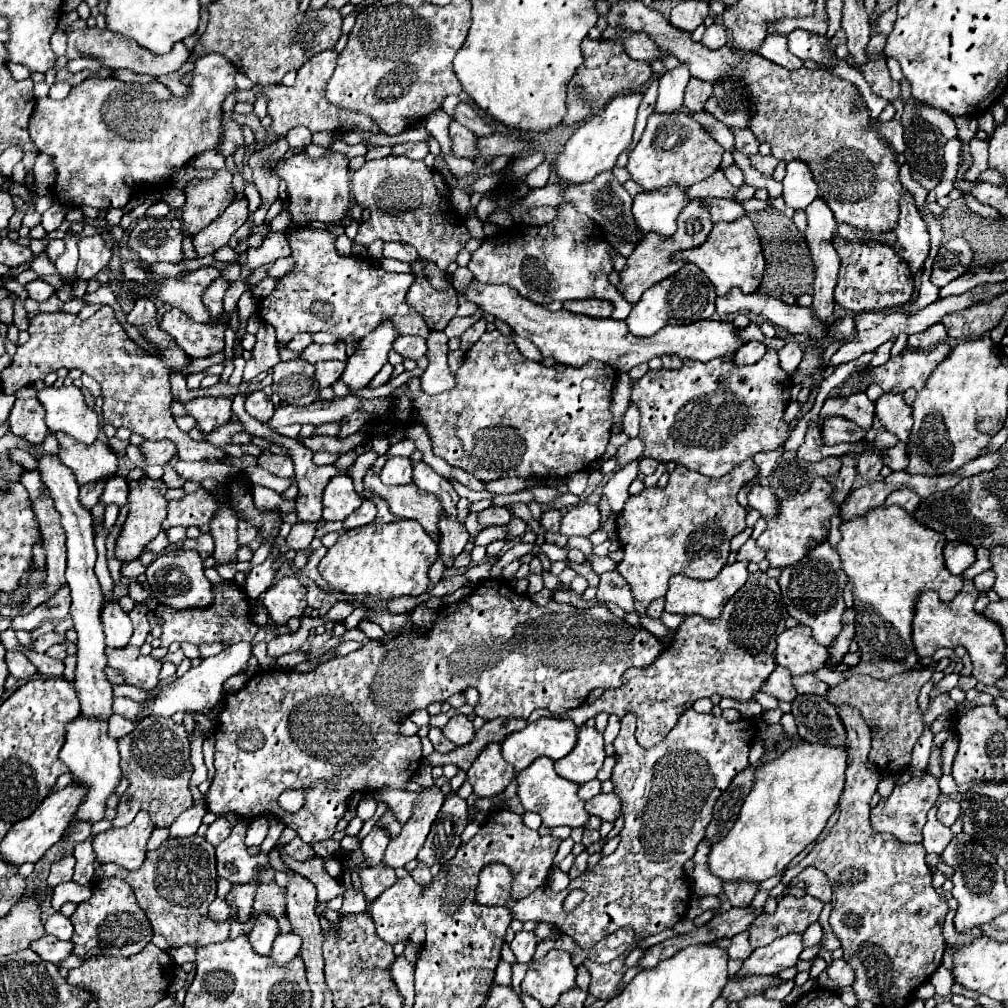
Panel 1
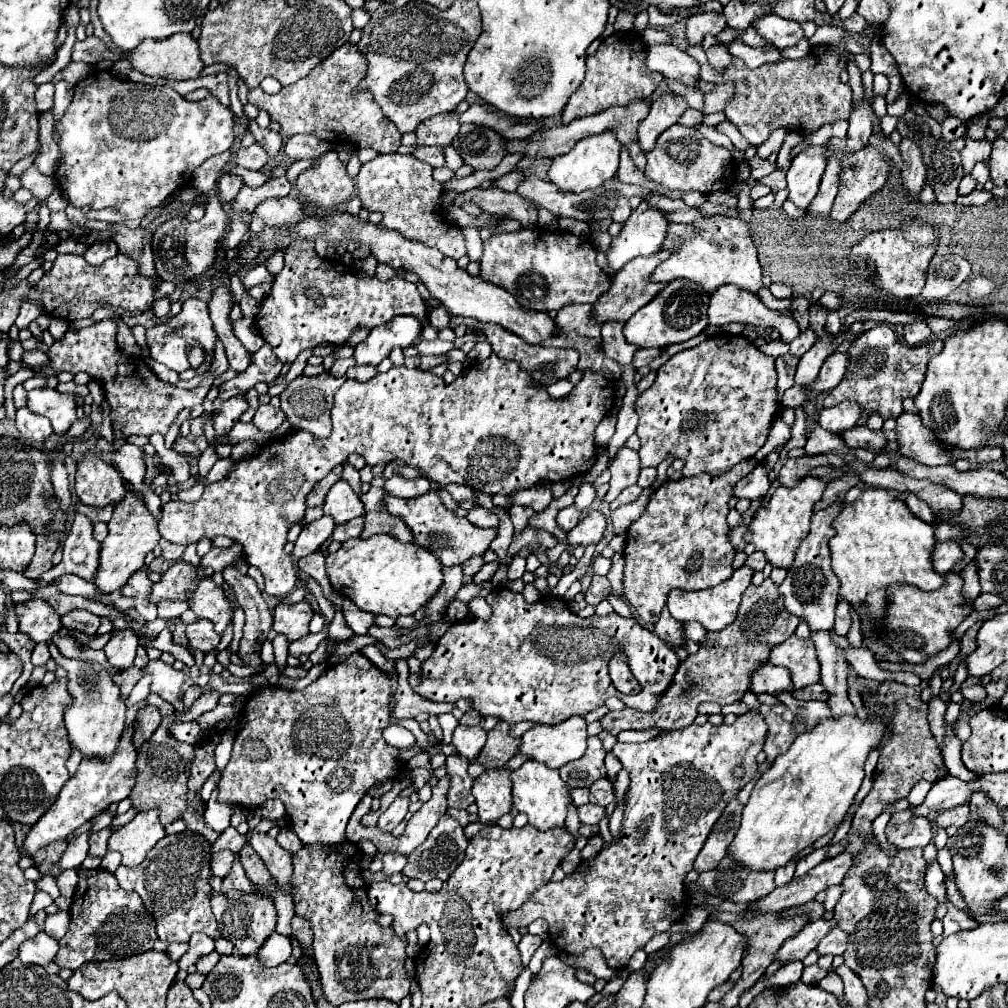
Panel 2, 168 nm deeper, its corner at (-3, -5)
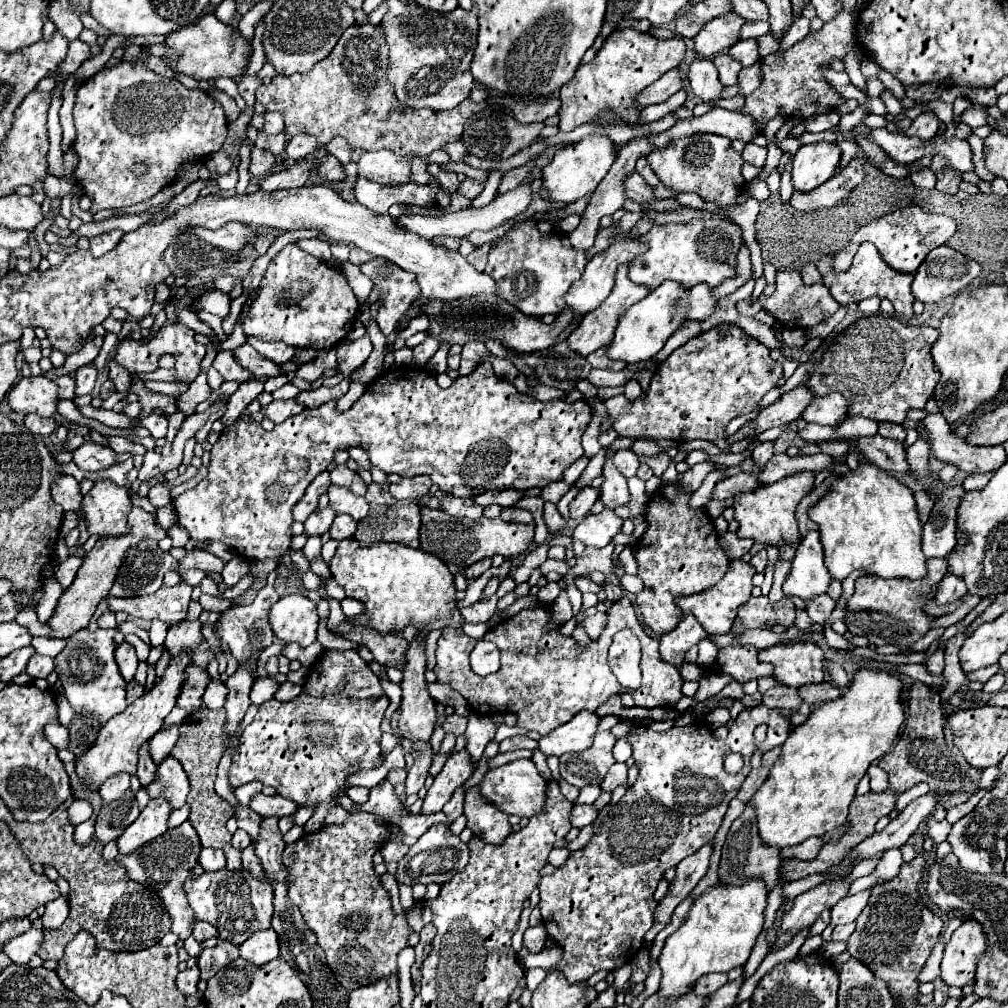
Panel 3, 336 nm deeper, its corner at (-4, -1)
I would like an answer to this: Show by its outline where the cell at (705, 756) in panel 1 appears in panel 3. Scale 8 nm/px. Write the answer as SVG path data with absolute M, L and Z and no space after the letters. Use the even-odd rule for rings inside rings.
M763 703L757 707L743 709L735 723L729 729L729 737L725 741L715 739L707 727L701 725L685 725L685 727L671 727L669 731L651 731L647 729L643 735L629 735L629 743L633 745L633 759L639 765L639 777L635 785L627 789L621 797L617 807L613 807L607 817L603 819L601 827L589 839L589 843L573 851L569 859L555 869L553 875L545 875L539 883L541 889L541 917L543 925L551 939L561 947L563 955L561 961L555 965L555 971L563 973L567 983L581 983L587 981L593 973L607 969L615 971L617 967L629 963L635 951L643 947L641 939L645 931L653 925L653 907L657 901L653 893L657 889L659 879L669 867L675 867L681 859L695 853L703 845L711 843L715 837L723 815L729 807L729 801L737 795L743 779L751 771L751 755L755 751L771 751L785 743L791 731L791 721L779 709L769 709ZM757 725L767 725L767 739L763 743L755 743L753 731ZM729 749L739 753L745 761L743 769L737 775L729 775L723 769L723 757Z

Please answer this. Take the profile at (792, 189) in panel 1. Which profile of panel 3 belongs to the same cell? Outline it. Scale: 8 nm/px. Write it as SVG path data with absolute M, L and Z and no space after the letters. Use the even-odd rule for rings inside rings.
M833 143L803 145L793 157L793 187L797 191L813 191L835 175L839 159L841 149Z

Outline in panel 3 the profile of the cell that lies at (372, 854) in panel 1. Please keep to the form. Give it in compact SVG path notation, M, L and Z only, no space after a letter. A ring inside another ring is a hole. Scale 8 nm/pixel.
M431 749L429 751L417 751L417 759L415 759L413 767L409 769L407 781L405 781L407 795L413 795L423 787L423 783L427 779L427 771L431 767L431 761L433 761L433 751Z

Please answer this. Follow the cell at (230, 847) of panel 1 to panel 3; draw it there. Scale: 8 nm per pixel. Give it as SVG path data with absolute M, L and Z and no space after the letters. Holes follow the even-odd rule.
M203 849L199 853L199 865L205 871L217 871L225 867L225 855L221 849Z

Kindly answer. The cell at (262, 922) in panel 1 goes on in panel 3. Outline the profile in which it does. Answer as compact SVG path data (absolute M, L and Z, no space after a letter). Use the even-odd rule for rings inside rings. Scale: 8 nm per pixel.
M223 867L215 873L203 873L187 879L183 883L183 889L187 893L189 907L195 913L195 919L211 923L219 931L219 939L241 945L257 929L271 927L273 887L263 879L255 879L247 869L229 871L227 867Z

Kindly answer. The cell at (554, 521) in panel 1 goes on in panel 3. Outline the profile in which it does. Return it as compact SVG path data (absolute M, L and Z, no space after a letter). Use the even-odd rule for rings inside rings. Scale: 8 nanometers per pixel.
M587 485L587 487L575 497L575 501L571 503L571 519L583 519L599 497L601 497L601 491L595 489L595 487L591 487L591 485Z

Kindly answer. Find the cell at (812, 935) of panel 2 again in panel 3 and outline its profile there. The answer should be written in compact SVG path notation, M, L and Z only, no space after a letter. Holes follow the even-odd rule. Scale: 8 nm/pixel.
M861 891L861 893L855 893L855 895L843 897L843 899L831 909L831 923L833 923L833 925L843 925L843 923L855 921L855 919L861 915L861 911L865 909L869 897L871 897L871 891Z

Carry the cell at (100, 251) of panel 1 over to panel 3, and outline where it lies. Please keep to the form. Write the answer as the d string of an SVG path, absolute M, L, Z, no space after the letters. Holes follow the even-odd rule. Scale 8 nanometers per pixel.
M119 229L109 231L109 233L101 233L97 237L91 237L91 253L93 253L93 257L101 257L101 255L109 253L119 243L121 237L123 237L123 231L119 231Z

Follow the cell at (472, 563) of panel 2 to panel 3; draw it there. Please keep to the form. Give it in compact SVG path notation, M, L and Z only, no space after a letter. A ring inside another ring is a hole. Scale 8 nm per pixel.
M483 559L481 563L477 563L477 565L473 565L473 567L467 567L465 577L467 577L469 581L471 581L471 579L477 579L477 577L481 577L489 567L491 567L491 559Z

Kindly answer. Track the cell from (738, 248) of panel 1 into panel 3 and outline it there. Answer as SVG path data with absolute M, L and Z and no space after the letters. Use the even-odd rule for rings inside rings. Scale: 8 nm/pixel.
M695 219L685 225L653 225L641 239L647 251L629 263L629 279L633 283L655 289L661 281L671 279L681 287L705 283L717 287L723 279L735 275L737 251L743 243L741 227L729 219Z

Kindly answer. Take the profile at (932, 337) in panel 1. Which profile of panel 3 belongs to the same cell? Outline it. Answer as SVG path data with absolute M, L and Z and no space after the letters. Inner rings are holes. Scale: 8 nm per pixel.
M869 243L861 245L855 259L853 259L853 265L847 273L835 273L831 269L831 257L825 255L823 259L819 259L817 263L817 269L821 273L821 281L827 285L829 293L833 295L833 299L841 305L857 305L859 301L867 299L867 297L881 297L881 299L889 299L895 307L895 313L899 319L907 321L913 317L913 293L911 293L911 283L913 283L913 275L907 275L907 273L901 273L901 271L893 271L883 259L881 255L877 253L877 249Z

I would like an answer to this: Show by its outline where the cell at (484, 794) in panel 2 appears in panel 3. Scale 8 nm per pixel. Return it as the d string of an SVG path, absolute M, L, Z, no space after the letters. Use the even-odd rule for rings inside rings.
M471 787L465 793L463 815L473 835L485 839L491 845L501 845L511 833L509 817L503 811L497 811L497 807L493 807L491 803L485 803L485 799L477 799L477 787Z

